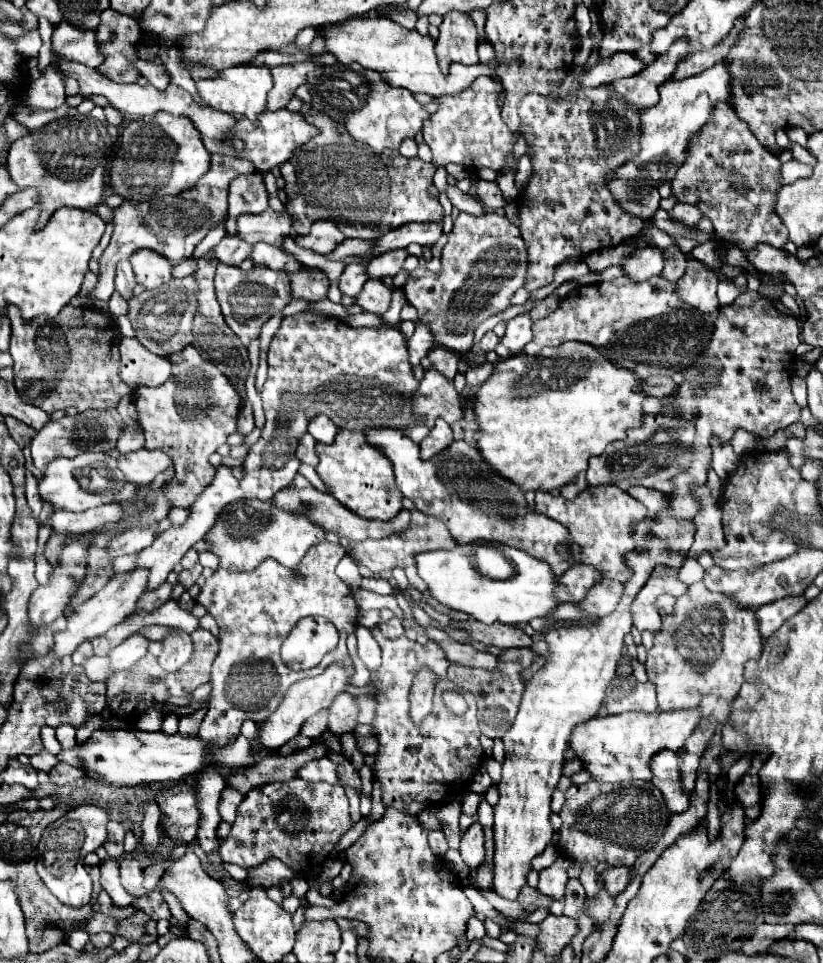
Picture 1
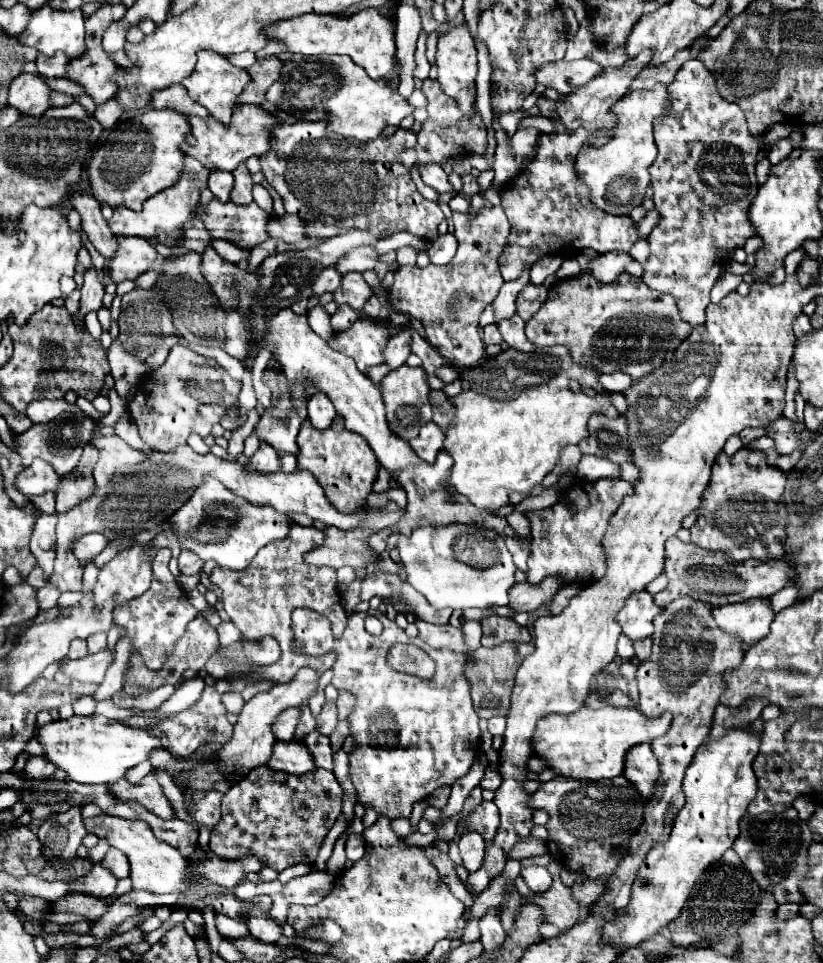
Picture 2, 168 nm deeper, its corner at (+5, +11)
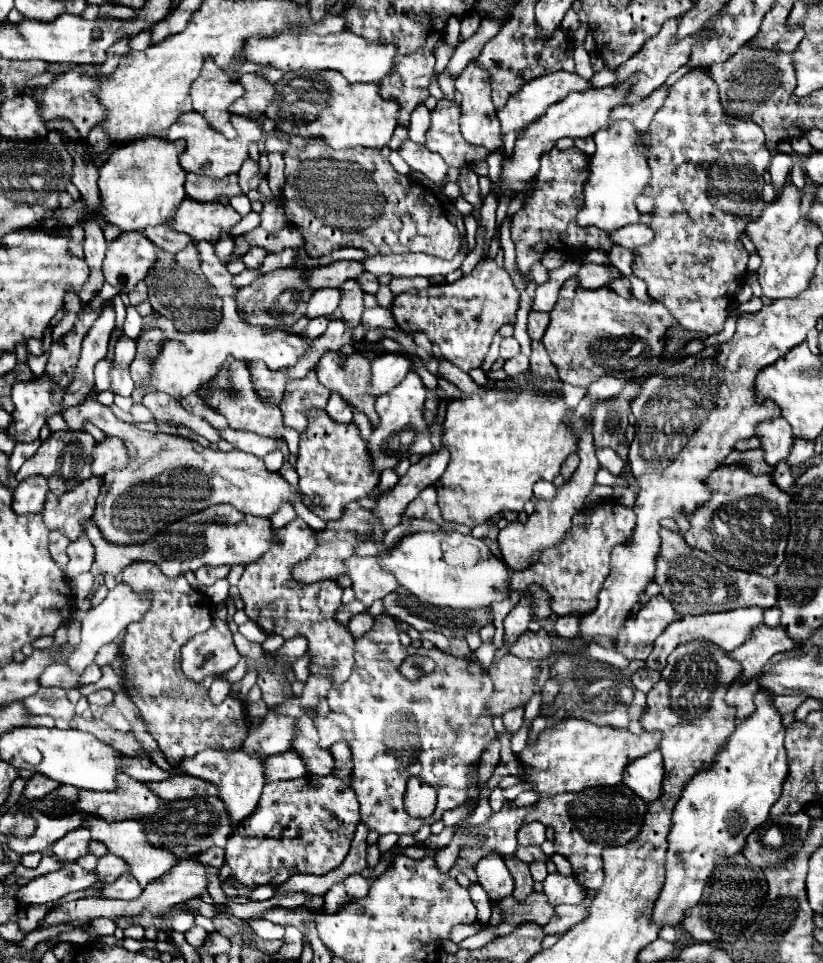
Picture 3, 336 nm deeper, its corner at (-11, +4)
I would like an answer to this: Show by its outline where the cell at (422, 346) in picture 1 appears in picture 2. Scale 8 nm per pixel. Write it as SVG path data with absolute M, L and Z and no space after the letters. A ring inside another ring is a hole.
M404 328L400 334L392 336L384 348L384 364L390 370L396 370L398 366L402 366L406 362L406 358L410 356L410 330Z

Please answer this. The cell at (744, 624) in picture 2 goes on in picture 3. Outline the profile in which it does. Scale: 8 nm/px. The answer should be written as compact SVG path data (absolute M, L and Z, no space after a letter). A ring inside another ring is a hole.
M746 607L746 609L734 609L734 611L726 611L726 613L706 613L706 615L688 615L682 617L682 621L672 623L654 643L652 655L646 659L646 665L650 669L662 671L666 667L666 657L674 651L676 645L690 641L690 639L704 639L704 641L712 641L718 647L722 647L724 651L734 651L736 647L740 647L742 643L746 643L746 639L752 637L752 631L756 627L764 625L764 609L760 607Z

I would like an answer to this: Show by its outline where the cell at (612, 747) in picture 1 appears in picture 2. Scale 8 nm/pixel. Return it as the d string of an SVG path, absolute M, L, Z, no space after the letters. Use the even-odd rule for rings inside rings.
M580 708L572 714L548 714L538 720L532 736L532 748L534 754L556 772L556 776L576 780L614 778L622 774L624 754L628 748L662 736L668 730L668 724L670 716L648 718L636 708Z

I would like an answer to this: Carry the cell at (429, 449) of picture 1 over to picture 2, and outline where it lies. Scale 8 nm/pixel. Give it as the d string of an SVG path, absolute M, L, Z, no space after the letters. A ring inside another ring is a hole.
M428 422L420 428L420 434L408 444L418 454L418 458L432 464L436 460L436 454L442 450L442 442L444 442L444 432L434 422Z

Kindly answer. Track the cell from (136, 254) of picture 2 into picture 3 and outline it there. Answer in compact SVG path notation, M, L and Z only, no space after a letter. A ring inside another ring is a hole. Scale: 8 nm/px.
M140 231L122 233L106 251L104 277L120 293L130 293L156 263L156 247Z

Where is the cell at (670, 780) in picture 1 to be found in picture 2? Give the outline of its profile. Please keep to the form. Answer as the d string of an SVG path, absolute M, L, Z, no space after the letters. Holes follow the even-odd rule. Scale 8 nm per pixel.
M636 744L628 750L624 758L624 778L634 784L634 788L644 796L650 798L656 786L656 778L660 774L660 766L650 750L648 744Z

